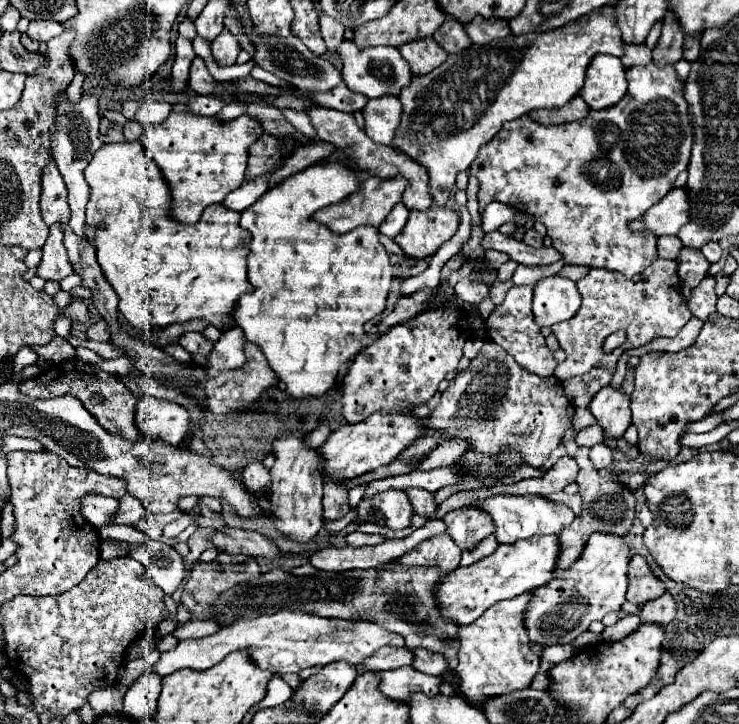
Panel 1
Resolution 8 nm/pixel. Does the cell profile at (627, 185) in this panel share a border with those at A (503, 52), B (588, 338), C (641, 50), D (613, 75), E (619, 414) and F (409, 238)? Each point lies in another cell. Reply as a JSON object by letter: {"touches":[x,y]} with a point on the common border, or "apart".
{"A":{"touches":[494,136]},"B":{"touches":[621,273]},"C":{"touches":[640,66]},"D":{"touches":[620,100]},"E":"apart","F":"apart"}

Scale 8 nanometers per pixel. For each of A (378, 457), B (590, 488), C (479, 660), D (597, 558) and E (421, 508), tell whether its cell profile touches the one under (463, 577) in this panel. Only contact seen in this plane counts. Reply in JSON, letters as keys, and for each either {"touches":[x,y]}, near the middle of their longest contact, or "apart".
{"A":"apart","B":{"touches":[558,551]},"C":{"touches":[485,611]},"D":{"touches":[546,583]},"E":"apart"}

